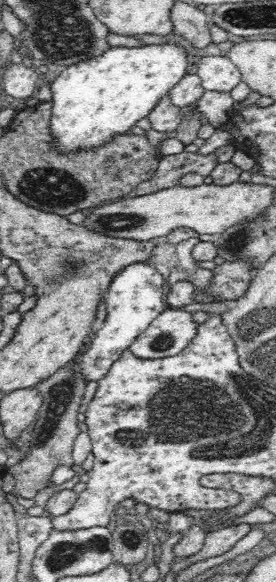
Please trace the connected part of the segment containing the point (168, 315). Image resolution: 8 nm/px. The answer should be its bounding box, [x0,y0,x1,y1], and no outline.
[129,307,198,360]

